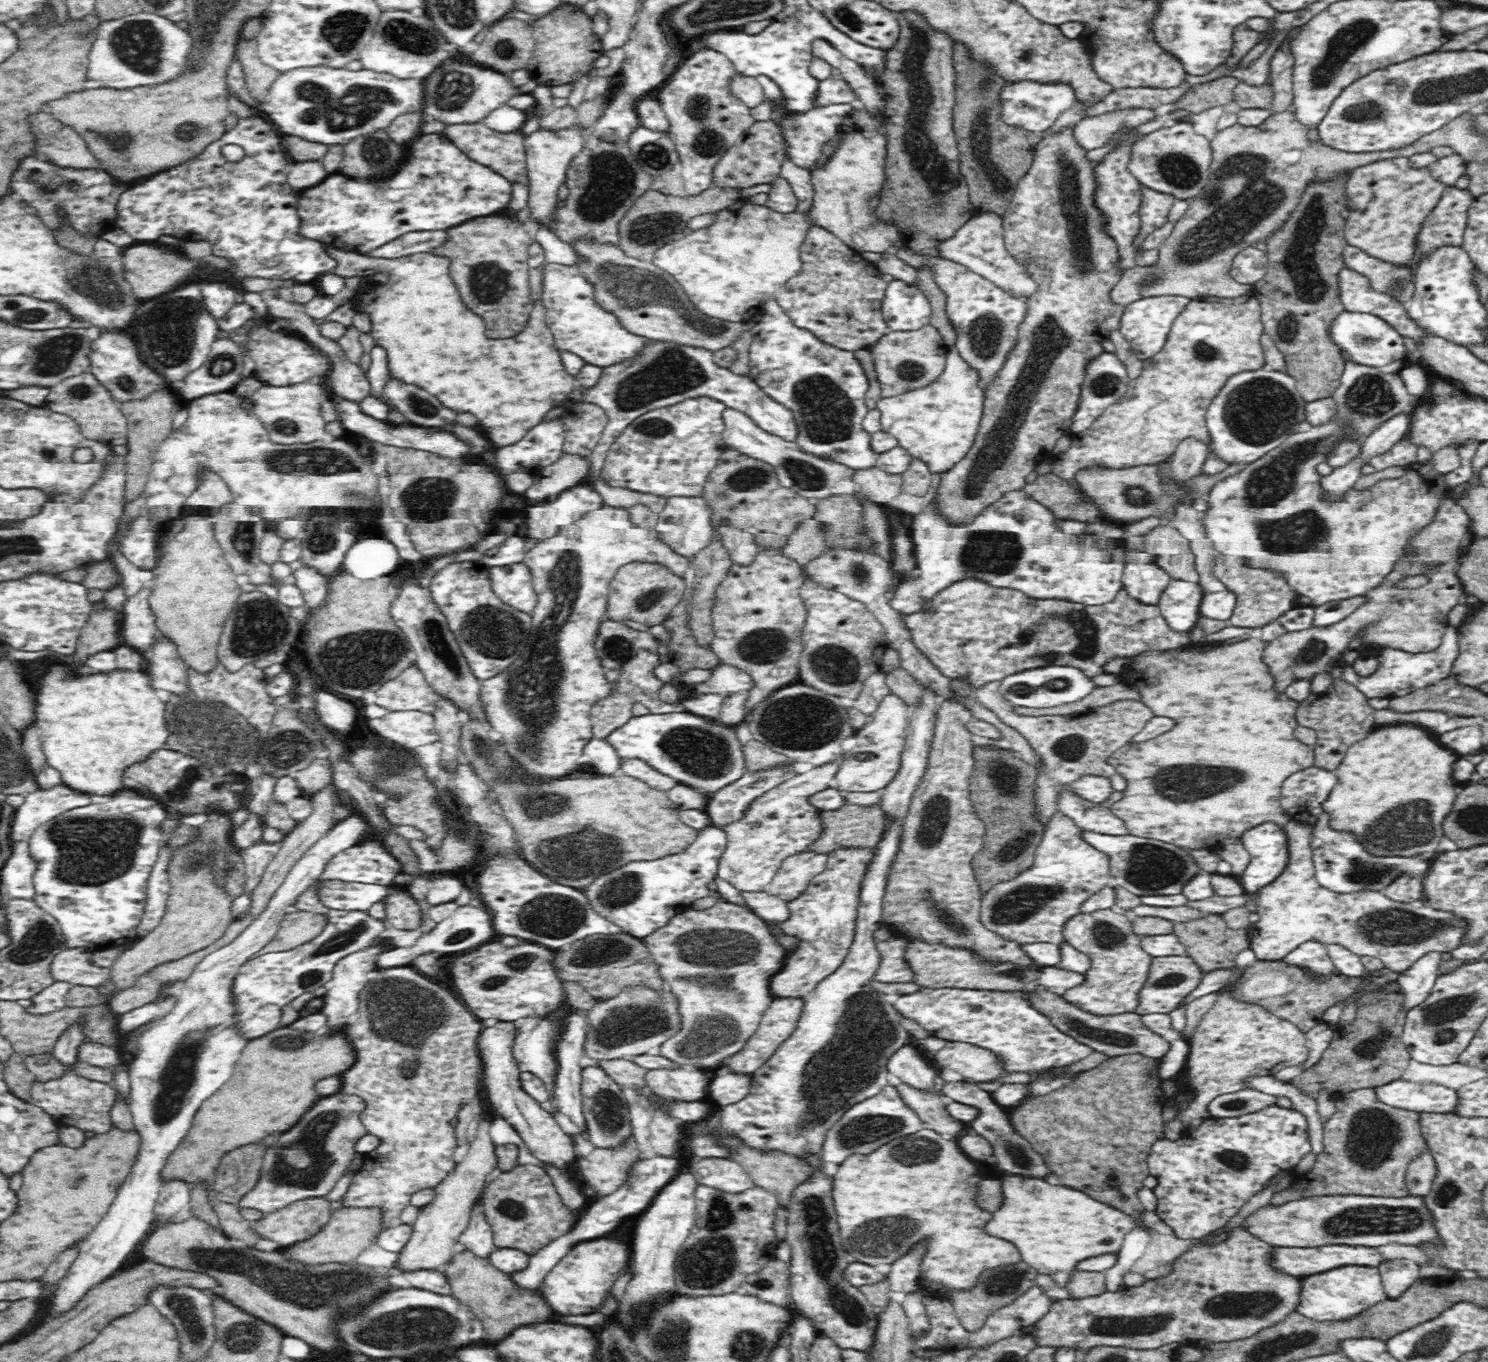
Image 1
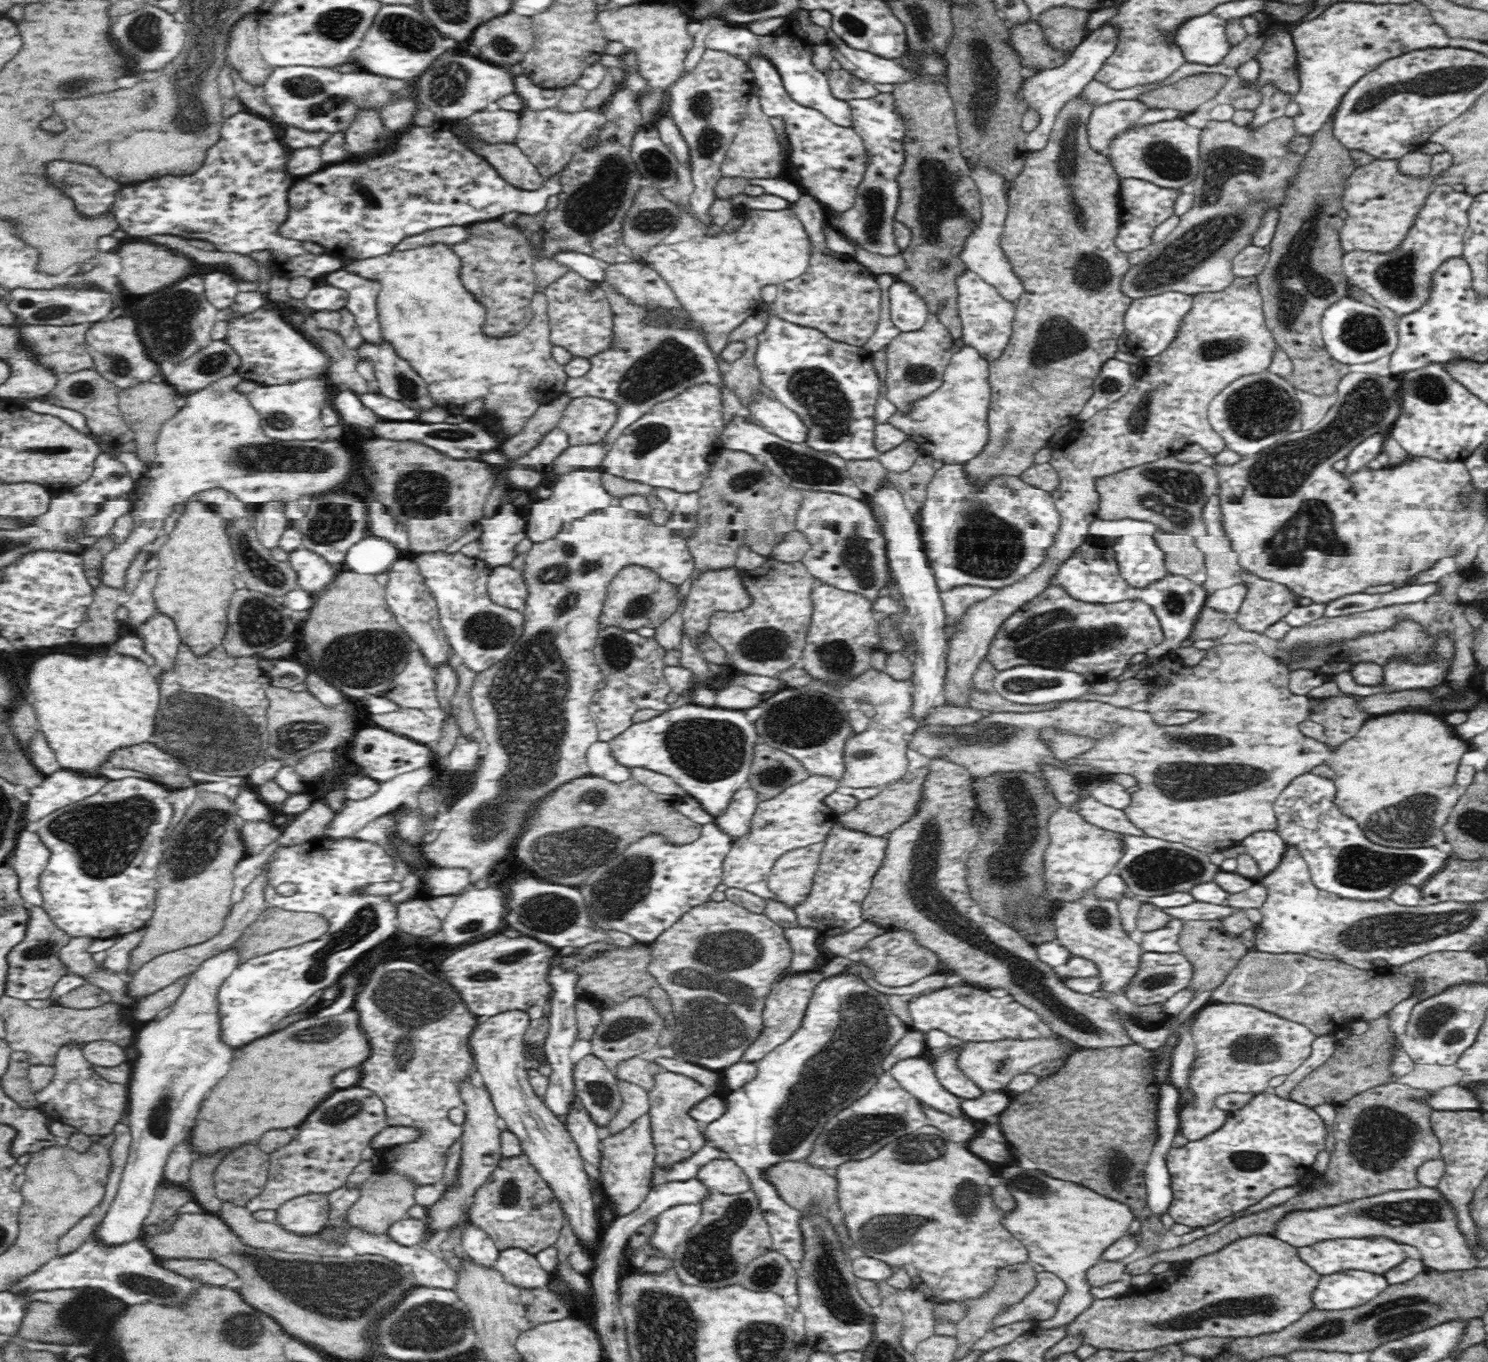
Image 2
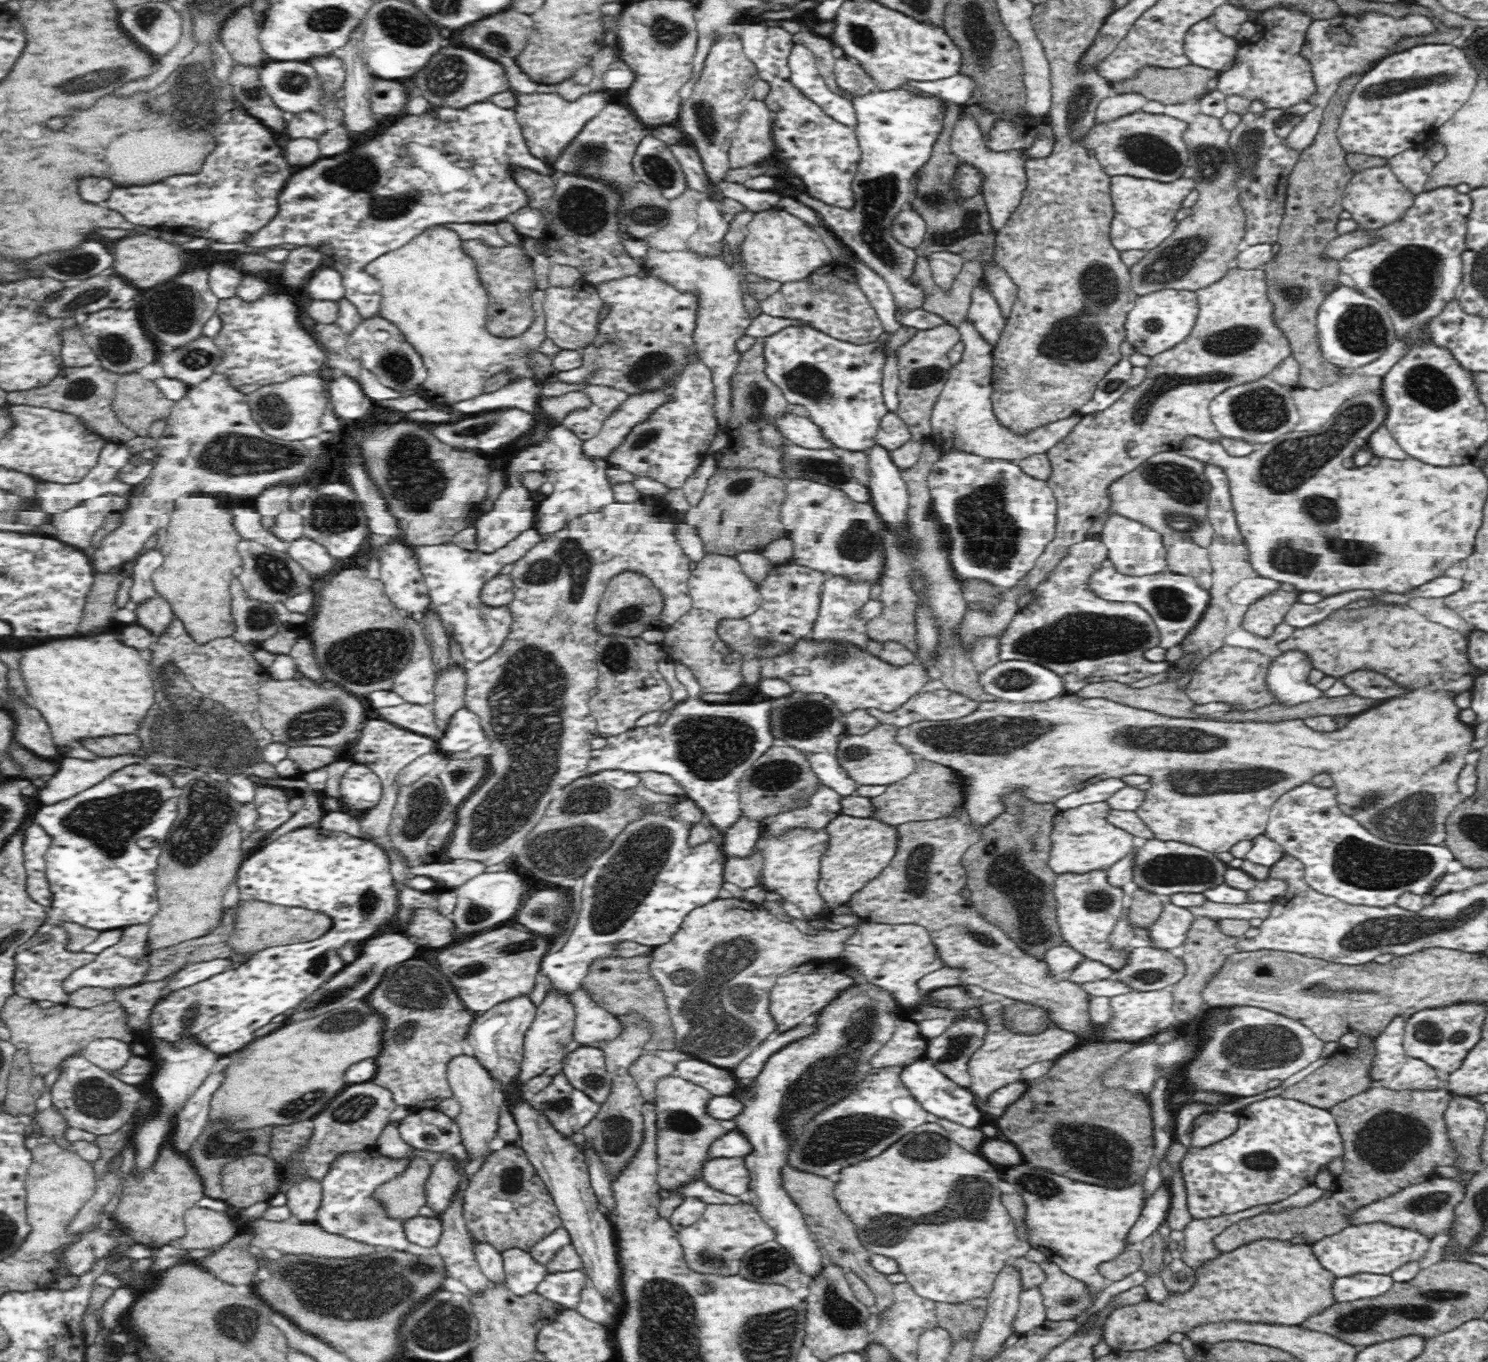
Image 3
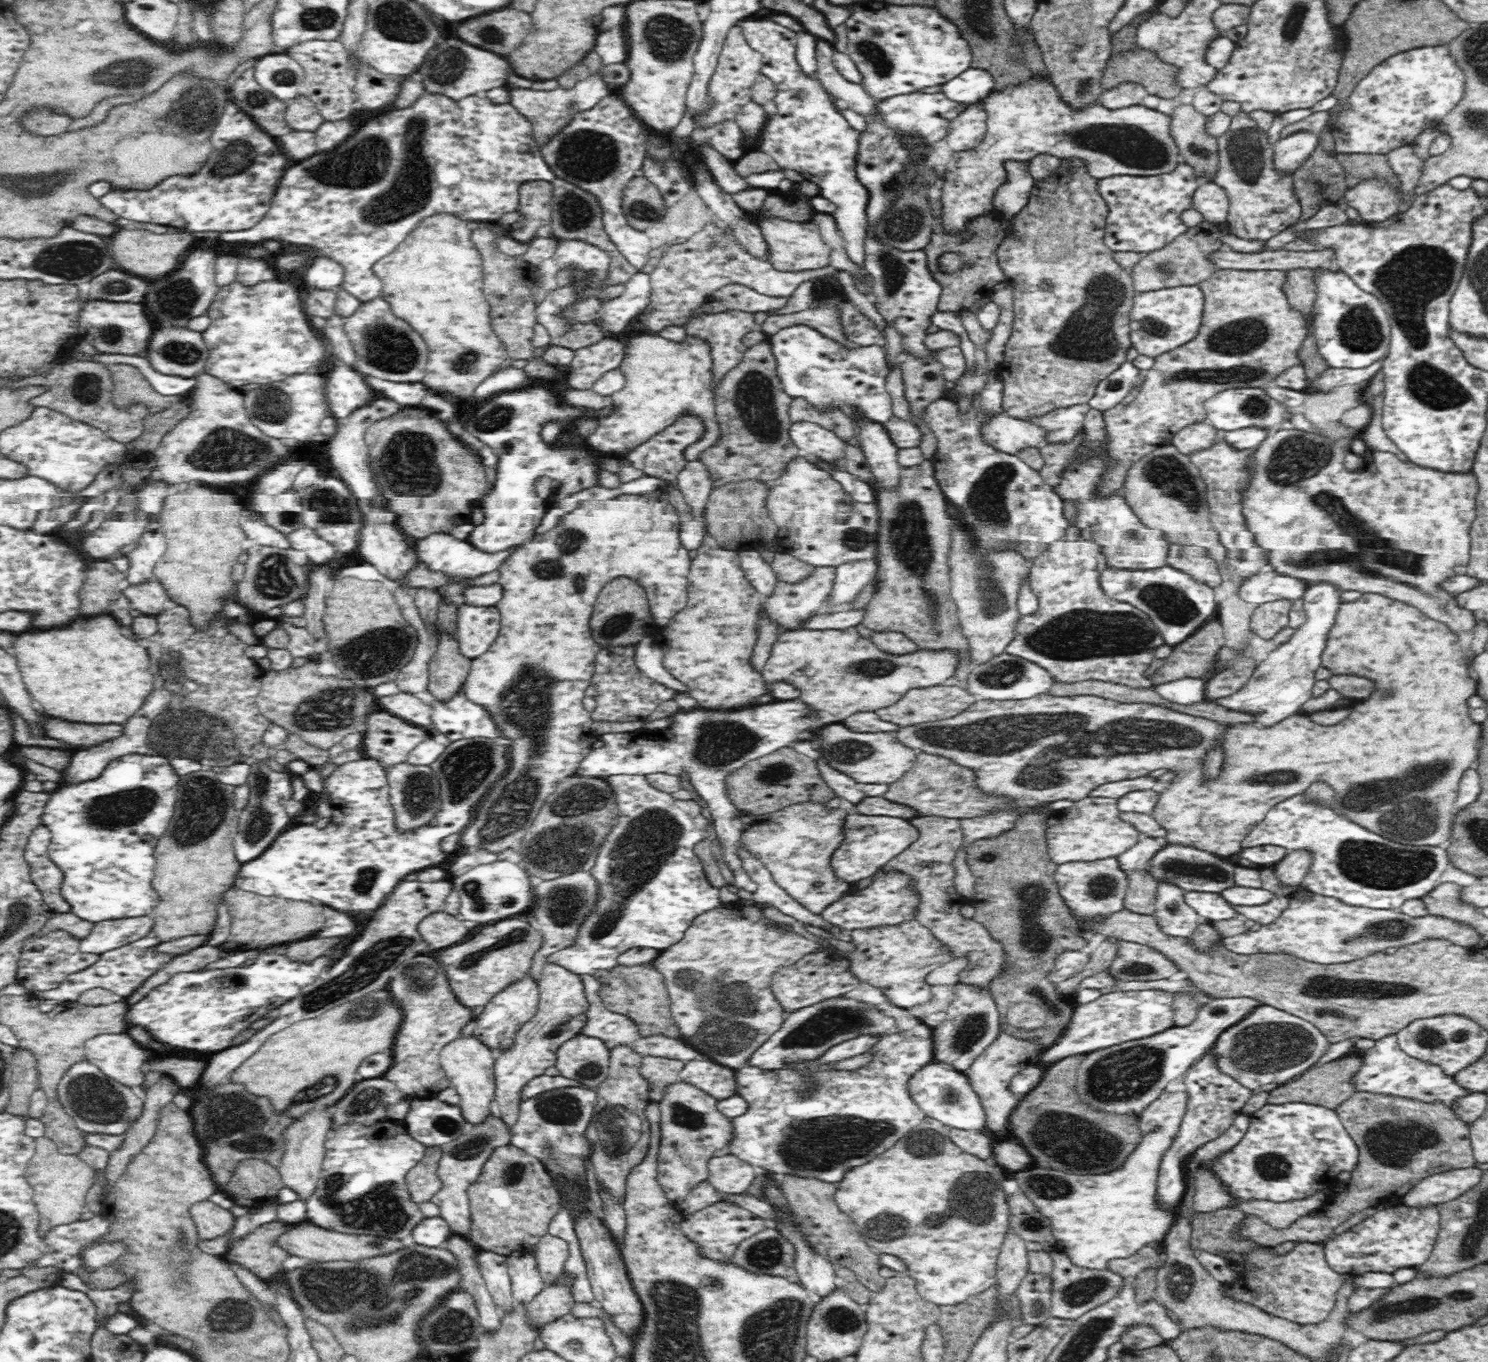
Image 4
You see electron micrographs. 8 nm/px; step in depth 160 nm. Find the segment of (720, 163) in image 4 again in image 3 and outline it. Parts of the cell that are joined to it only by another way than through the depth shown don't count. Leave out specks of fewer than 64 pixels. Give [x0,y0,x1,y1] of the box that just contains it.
[717,178,782,213]

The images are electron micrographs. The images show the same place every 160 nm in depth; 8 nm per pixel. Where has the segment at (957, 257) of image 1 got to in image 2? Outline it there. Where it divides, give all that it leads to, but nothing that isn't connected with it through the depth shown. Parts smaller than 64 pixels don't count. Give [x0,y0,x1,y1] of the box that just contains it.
[959,166,1024,302]

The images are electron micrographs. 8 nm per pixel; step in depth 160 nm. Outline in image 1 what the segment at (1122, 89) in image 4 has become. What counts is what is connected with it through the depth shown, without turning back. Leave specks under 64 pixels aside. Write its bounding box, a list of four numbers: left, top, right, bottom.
[1074,108,1153,150]

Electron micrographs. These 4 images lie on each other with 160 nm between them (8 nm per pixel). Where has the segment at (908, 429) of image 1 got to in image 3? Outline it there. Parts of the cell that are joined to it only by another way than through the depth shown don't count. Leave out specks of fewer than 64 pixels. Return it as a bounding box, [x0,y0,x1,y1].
[932,319,1081,462]

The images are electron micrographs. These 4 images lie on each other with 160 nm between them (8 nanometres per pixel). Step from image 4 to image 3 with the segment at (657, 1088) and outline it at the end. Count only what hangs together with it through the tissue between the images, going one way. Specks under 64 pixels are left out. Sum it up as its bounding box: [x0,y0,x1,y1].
[628,1052,676,1105]

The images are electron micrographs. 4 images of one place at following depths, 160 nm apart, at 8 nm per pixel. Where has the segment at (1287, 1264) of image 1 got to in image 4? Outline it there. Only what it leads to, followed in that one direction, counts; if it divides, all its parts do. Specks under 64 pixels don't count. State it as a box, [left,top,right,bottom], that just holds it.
[1323,1203,1441,1277]

